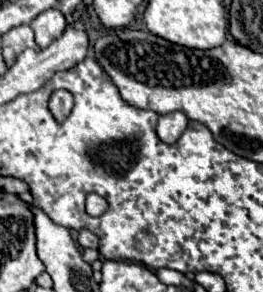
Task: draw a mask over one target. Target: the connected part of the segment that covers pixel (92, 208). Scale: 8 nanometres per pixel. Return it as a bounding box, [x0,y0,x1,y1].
[86,193,108,217]

